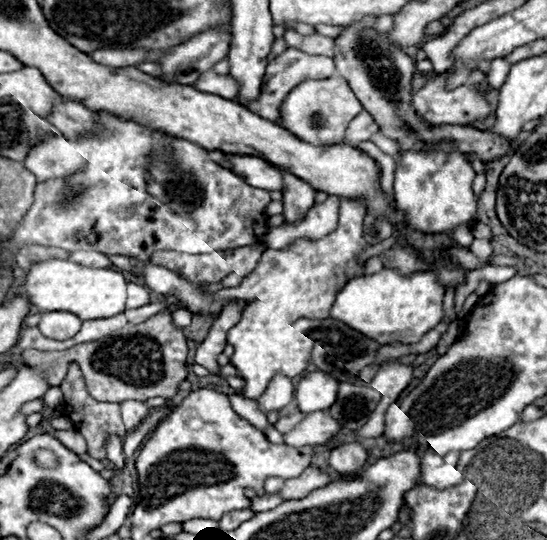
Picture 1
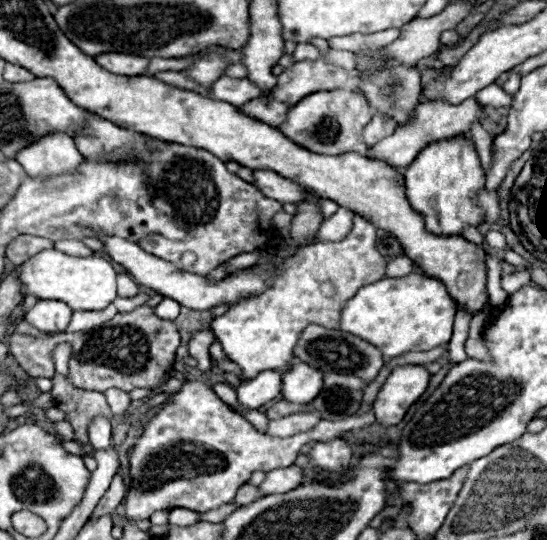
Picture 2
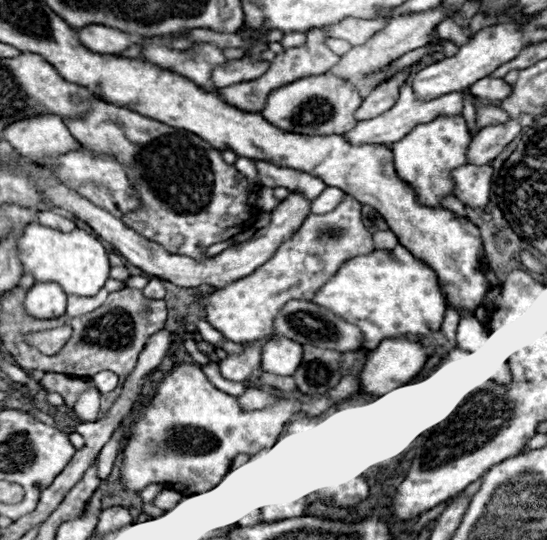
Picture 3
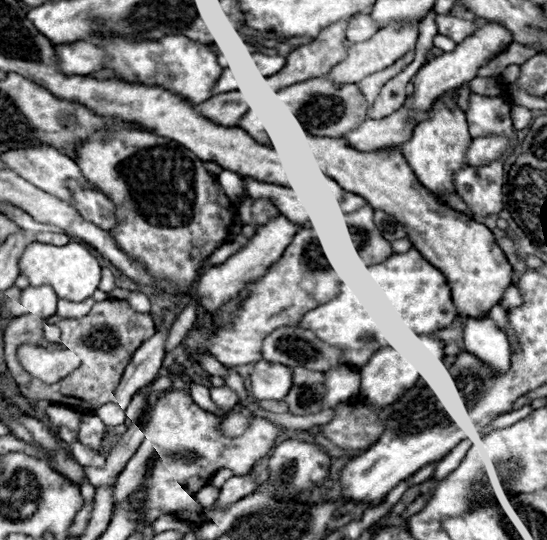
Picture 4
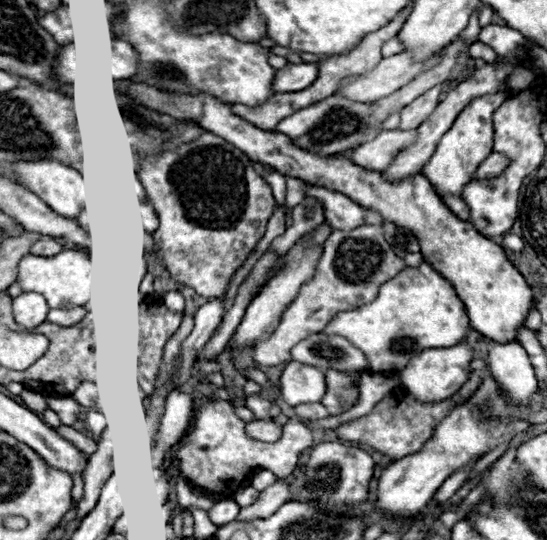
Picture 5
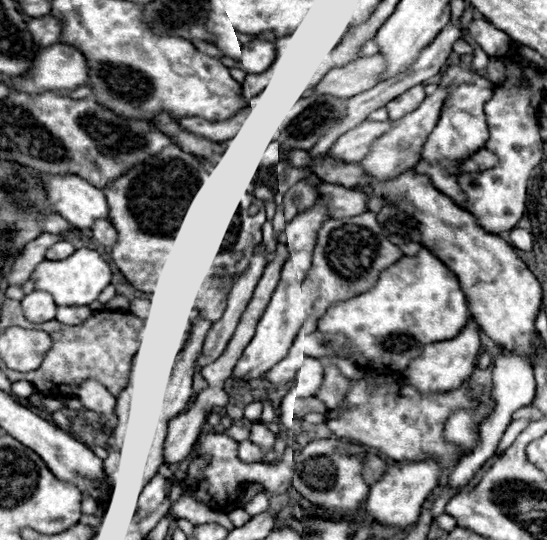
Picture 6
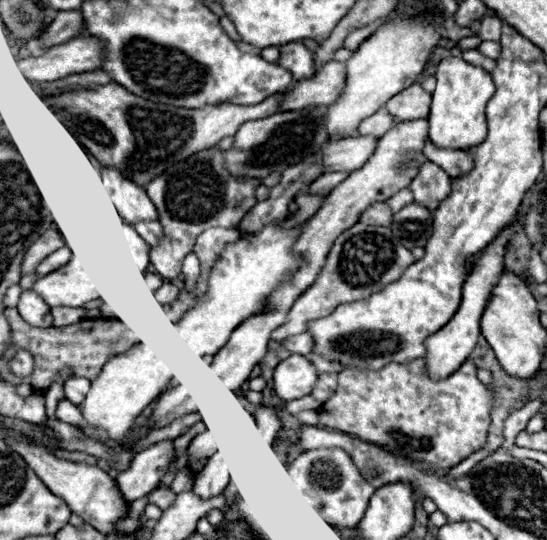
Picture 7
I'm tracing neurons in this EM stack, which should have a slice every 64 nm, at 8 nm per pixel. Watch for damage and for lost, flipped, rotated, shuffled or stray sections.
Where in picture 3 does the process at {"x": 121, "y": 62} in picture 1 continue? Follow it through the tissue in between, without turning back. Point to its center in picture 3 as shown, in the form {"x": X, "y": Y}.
{"x": 98, "y": 38}

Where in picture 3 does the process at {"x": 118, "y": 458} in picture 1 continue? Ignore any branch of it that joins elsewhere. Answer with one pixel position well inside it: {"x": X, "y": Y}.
{"x": 86, "y": 408}

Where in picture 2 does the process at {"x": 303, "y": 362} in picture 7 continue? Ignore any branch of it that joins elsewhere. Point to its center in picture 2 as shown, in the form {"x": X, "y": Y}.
{"x": 301, "y": 385}

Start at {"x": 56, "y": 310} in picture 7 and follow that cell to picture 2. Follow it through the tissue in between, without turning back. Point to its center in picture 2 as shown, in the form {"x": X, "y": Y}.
{"x": 81, "y": 321}

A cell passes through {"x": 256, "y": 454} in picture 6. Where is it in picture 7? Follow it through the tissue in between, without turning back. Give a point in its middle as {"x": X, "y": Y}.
{"x": 207, "y": 444}

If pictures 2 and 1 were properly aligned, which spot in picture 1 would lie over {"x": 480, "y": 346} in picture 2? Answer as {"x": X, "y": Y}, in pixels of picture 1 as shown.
{"x": 468, "y": 337}

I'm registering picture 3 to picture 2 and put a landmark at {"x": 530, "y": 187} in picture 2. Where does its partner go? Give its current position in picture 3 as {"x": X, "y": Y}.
{"x": 518, "y": 167}

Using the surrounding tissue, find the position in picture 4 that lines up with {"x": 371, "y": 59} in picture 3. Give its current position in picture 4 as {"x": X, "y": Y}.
{"x": 376, "y": 57}

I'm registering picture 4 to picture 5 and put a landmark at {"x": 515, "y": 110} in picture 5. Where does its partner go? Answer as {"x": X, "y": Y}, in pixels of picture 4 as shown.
{"x": 484, "y": 100}

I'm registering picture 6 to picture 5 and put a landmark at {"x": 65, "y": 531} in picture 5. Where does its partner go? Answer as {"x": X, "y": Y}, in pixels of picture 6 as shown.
{"x": 72, "y": 539}

